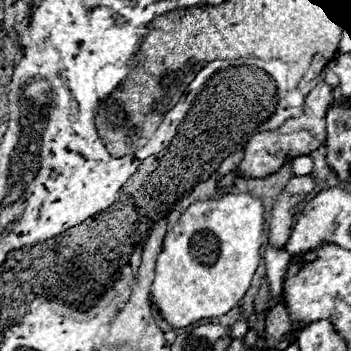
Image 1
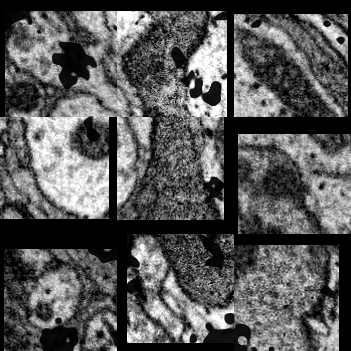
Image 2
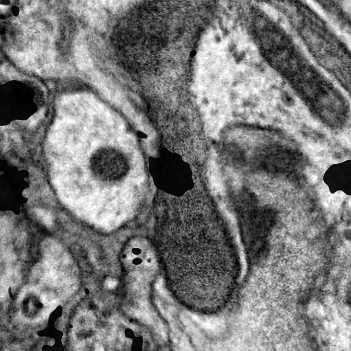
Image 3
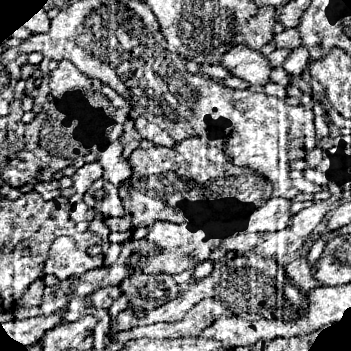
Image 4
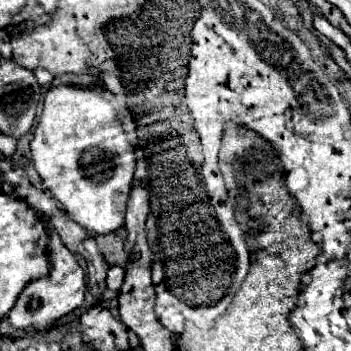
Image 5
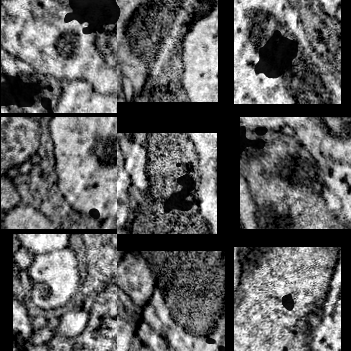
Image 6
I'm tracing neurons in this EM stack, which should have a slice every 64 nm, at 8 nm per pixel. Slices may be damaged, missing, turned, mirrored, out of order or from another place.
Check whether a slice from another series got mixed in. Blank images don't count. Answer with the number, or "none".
4

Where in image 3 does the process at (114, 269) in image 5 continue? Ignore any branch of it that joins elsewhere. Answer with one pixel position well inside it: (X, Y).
(110, 284)

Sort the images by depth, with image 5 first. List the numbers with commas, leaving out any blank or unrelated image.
5, 1, 3, 2, 6

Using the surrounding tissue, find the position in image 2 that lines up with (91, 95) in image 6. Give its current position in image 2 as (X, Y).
(93, 107)

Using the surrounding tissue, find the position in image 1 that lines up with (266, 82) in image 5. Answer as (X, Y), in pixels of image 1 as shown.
(55, 154)

